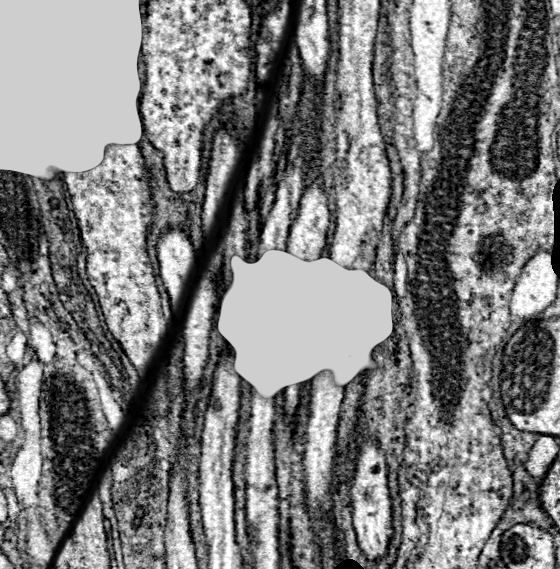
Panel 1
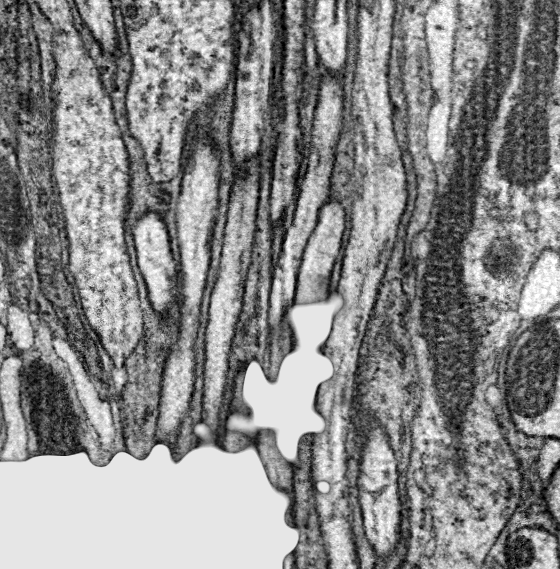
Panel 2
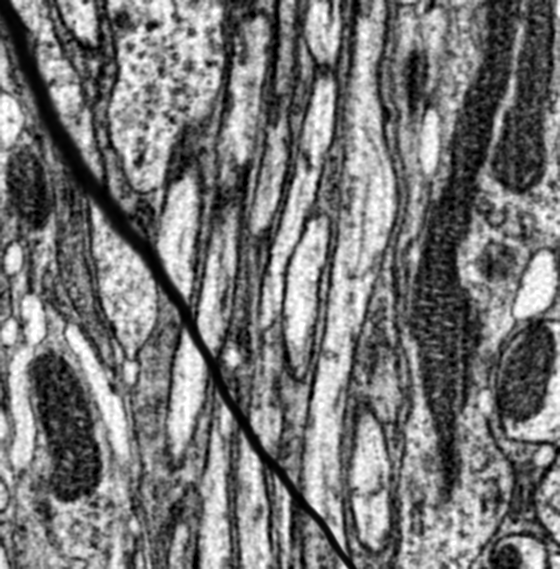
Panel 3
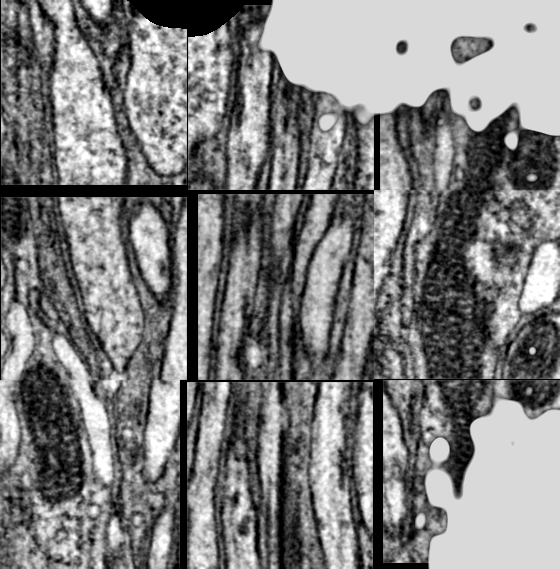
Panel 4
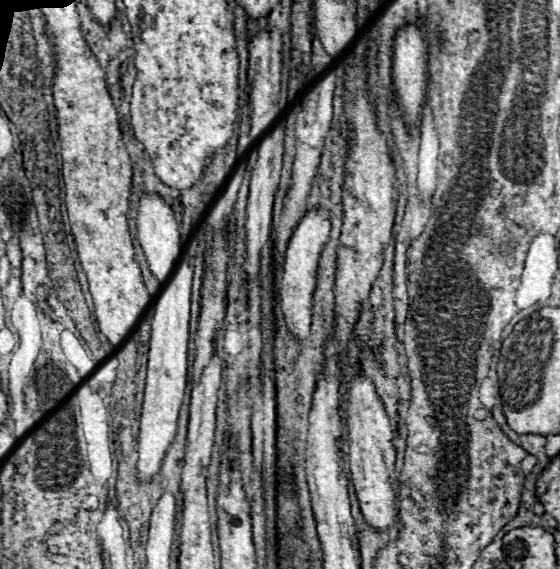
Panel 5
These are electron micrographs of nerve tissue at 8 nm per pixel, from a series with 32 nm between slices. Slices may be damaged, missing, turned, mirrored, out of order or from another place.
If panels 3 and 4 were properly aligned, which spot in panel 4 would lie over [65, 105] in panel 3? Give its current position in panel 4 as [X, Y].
[87, 88]

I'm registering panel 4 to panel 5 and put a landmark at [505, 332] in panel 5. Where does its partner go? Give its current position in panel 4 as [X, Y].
[510, 336]

